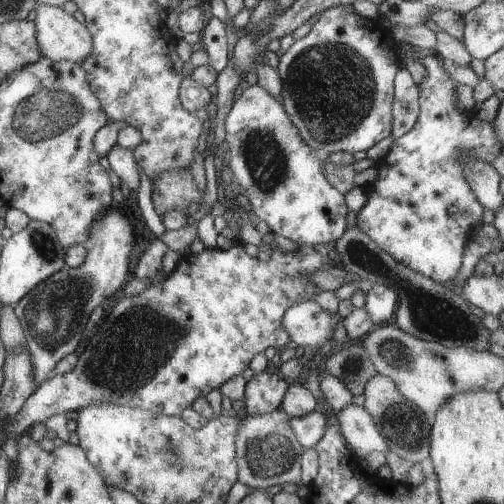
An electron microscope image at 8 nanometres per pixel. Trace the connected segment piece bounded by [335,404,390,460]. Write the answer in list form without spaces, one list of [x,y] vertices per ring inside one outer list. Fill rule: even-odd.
[[[350,404],[336,412],[335,417],[344,439],[358,459],[365,460],[366,454],[374,450],[385,453],[390,447],[381,430],[362,406]]]

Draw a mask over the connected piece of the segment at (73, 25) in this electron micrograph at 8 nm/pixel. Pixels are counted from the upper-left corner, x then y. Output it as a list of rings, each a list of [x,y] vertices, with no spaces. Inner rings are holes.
[[[41,4],[37,23],[36,39],[45,58],[81,64],[90,56],[93,50],[90,32],[62,7]]]

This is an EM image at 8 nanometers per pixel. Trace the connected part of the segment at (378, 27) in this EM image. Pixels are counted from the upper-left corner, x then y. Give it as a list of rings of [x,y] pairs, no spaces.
[[[352,4],[324,10],[312,30],[279,57],[276,69],[282,80],[280,102],[303,142],[324,156],[341,151],[354,154],[368,151],[392,135],[394,78],[402,69],[399,52],[399,44],[392,37],[391,30],[384,28],[378,19],[371,20],[356,13]]]

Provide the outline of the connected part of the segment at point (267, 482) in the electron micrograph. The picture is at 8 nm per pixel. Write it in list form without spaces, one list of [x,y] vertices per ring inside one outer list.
[[[283,409],[274,410],[274,412],[260,414],[258,416],[243,416],[236,434],[236,464],[238,464],[238,481],[253,489],[269,489],[272,486],[282,486],[284,484],[292,484],[303,488],[303,480],[301,476],[301,457],[303,447],[292,426],[290,426],[291,417],[284,412]]]

